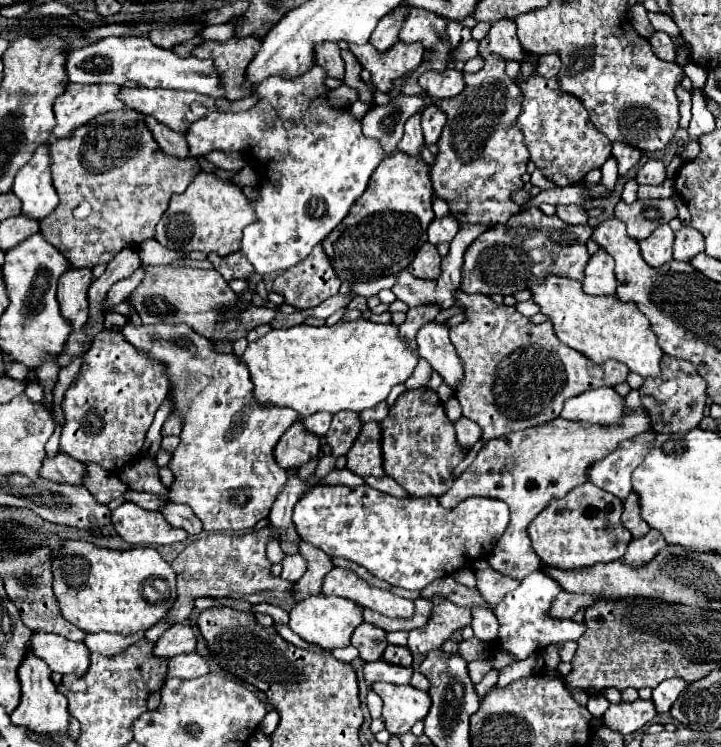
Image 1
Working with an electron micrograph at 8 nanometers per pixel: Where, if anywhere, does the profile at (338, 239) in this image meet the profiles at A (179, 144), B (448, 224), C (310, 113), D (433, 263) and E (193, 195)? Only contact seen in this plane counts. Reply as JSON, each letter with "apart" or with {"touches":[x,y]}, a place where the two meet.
{"A":"apart","B":{"touches":[427,228]},"C":{"touches":[356,200]},"D":{"touches":[415,254]},"E":"apart"}

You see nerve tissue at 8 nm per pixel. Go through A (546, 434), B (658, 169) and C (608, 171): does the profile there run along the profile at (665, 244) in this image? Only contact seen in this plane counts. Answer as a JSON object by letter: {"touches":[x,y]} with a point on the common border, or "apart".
{"A":"apart","B":"apart","C":"apart"}

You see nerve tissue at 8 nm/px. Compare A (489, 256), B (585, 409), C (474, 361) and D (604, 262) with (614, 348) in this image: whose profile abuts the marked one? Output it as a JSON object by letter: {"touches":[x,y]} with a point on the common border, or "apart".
{"A":{"touches":[556,275]},"B":"apart","C":{"touches":[584,354]},"D":{"touches":[595,294]}}

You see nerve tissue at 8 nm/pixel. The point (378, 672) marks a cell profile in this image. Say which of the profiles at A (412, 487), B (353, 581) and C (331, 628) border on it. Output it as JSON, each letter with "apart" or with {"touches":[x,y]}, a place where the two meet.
{"A":"apart","B":"apart","C":"apart"}

